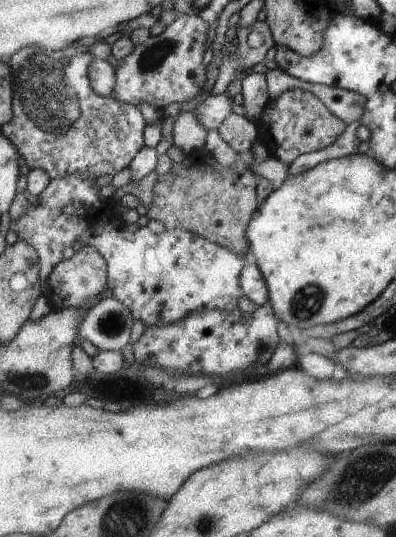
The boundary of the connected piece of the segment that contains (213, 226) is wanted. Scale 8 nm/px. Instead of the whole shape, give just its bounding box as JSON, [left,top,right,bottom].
[146,150,260,256]

